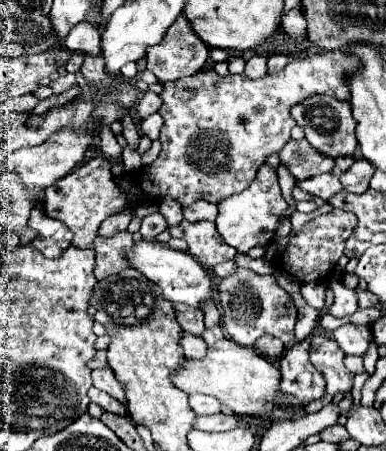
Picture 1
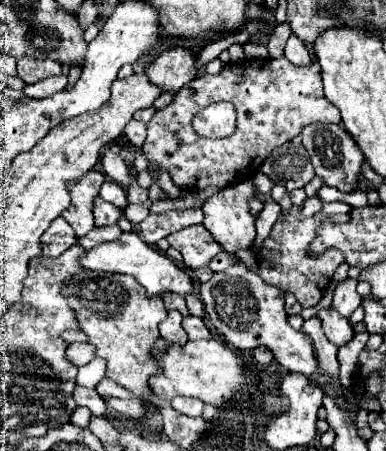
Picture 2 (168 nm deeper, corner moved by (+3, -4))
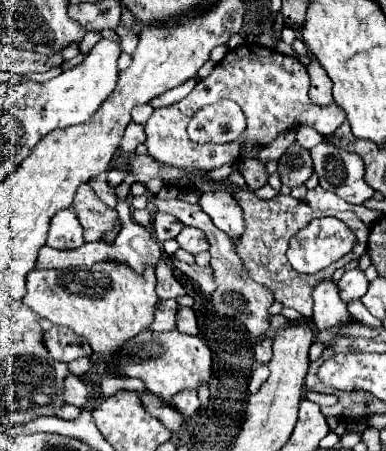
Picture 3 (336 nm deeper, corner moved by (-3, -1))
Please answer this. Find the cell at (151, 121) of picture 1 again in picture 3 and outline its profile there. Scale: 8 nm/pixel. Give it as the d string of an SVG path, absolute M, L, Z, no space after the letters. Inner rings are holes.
M130 122L126 132L124 132L124 138L122 138L122 144L120 144L120 152L122 154L132 154L136 150L138 144L142 144L146 140L146 134L144 134L144 126L136 124L136 122Z

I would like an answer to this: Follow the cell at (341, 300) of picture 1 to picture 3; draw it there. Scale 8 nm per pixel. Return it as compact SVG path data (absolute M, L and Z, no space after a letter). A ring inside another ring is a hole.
M350 270L350 272L344 272L344 276L338 282L338 288L340 288L342 302L348 304L352 300L360 300L366 294L368 280L362 270Z

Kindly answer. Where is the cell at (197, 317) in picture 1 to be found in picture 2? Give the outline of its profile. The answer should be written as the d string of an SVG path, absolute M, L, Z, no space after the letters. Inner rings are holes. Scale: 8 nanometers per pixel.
M162 295L162 301L164 301L164 305L166 305L168 311L170 311L170 309L176 309L176 311L180 311L184 317L188 315L186 303L184 303L184 297L182 297L182 295Z

